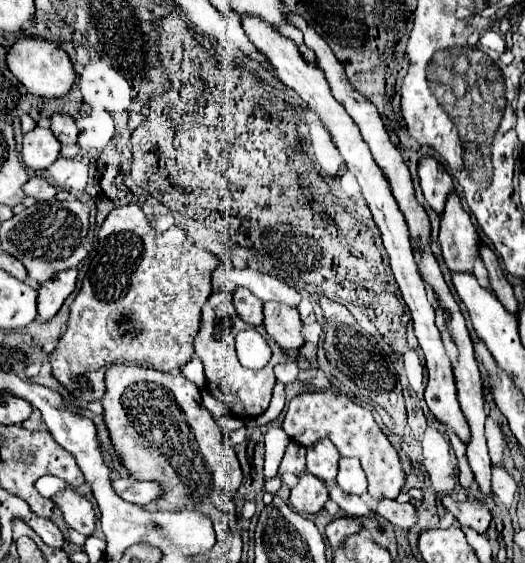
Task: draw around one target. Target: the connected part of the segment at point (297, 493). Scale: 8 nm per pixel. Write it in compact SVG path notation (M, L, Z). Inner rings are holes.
M302 474L296 488L292 488L292 494L290 494L290 502L292 506L298 510L298 512L304 512L304 514L314 514L314 512L320 512L328 500L328 490L324 486L322 480L318 480L316 476L312 474Z

